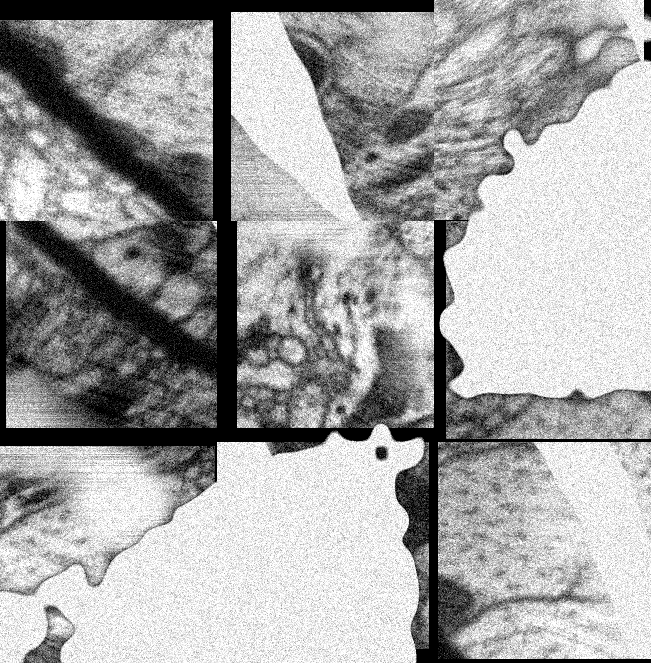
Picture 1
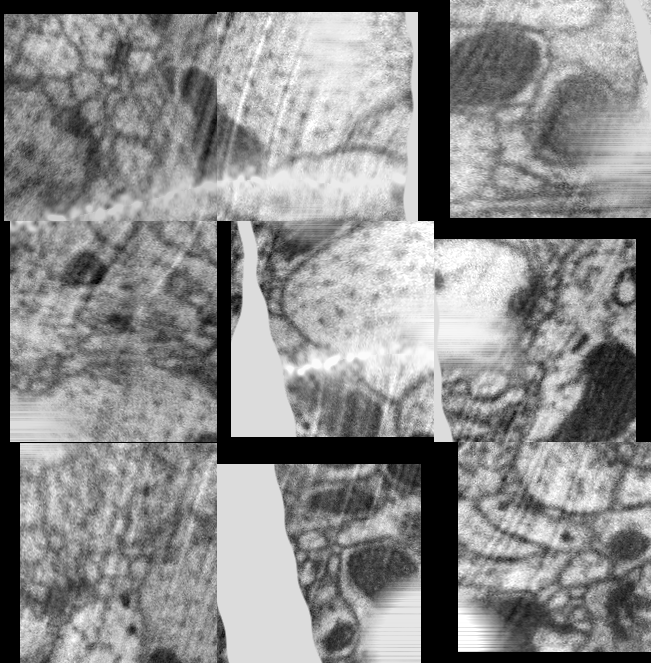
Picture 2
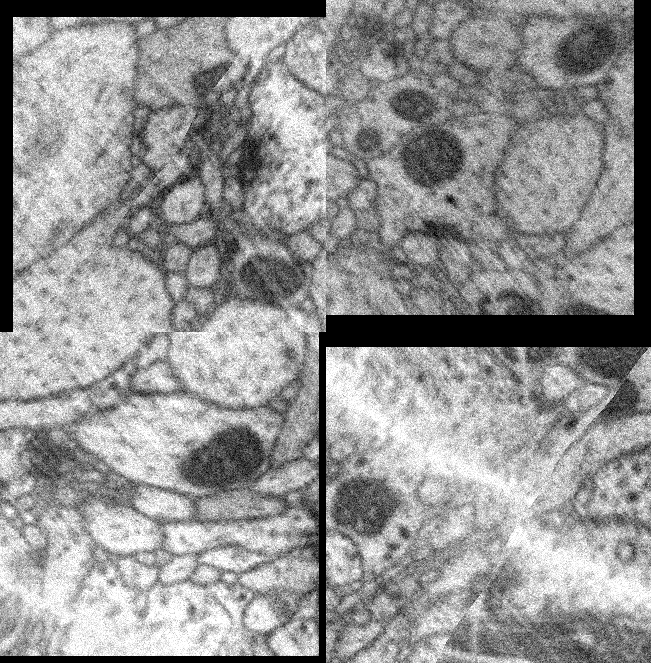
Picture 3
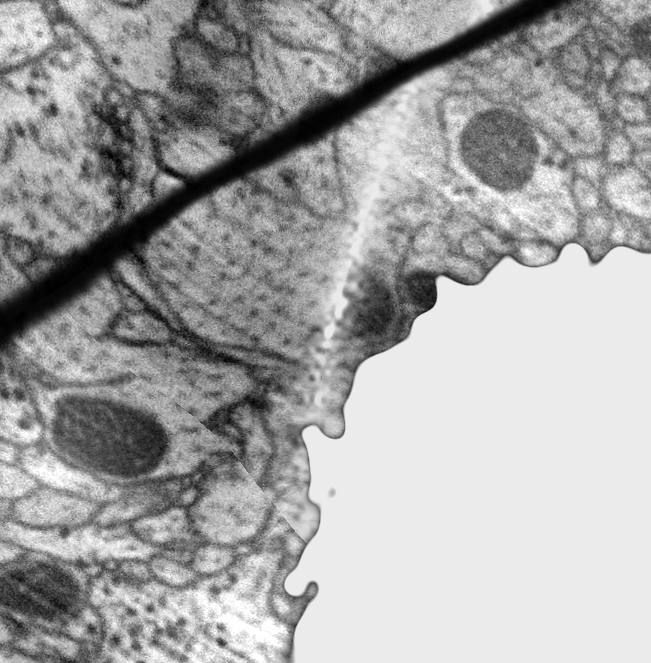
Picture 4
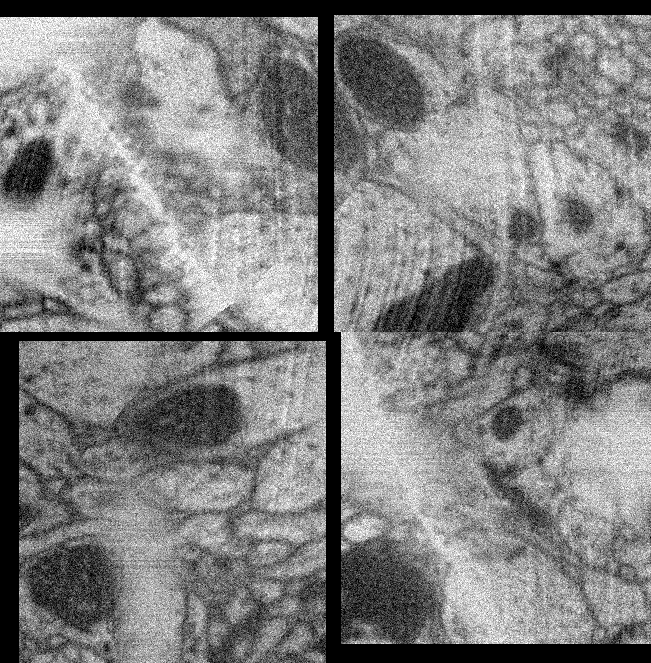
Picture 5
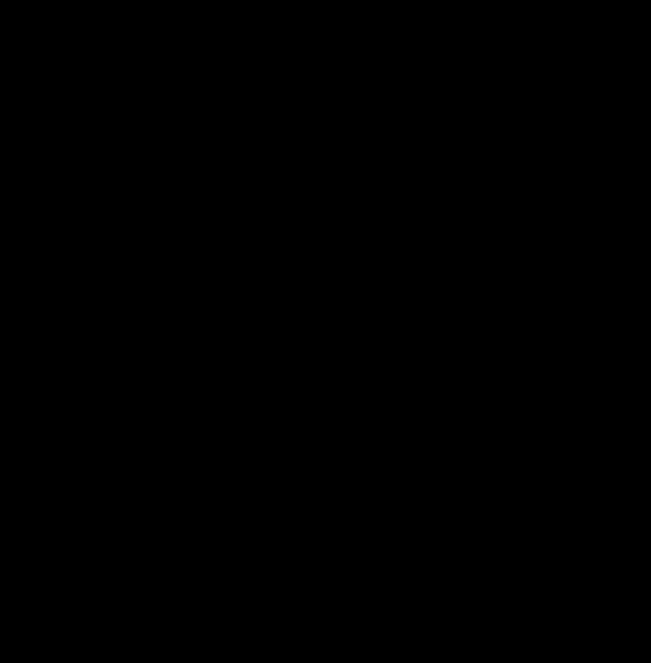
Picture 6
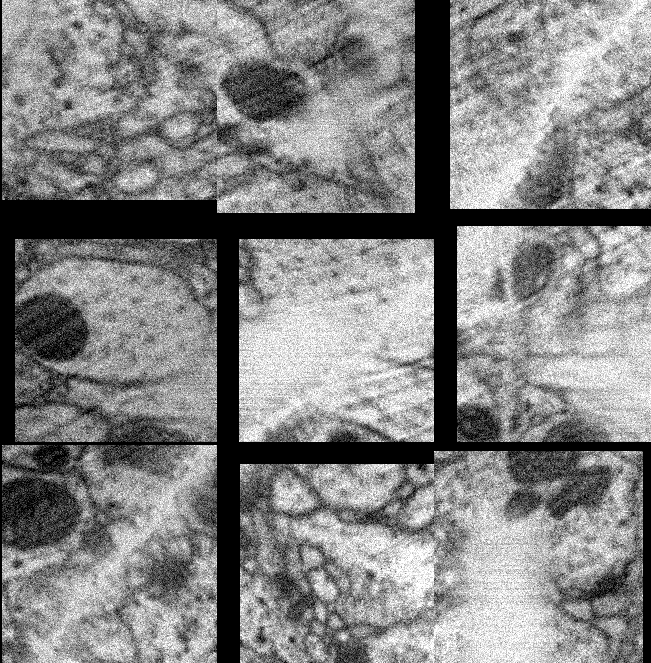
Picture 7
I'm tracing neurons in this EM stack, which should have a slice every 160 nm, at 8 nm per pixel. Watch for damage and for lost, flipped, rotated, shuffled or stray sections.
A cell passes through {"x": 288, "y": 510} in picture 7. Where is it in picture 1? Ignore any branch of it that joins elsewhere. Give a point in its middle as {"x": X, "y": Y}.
{"x": 177, "y": 302}

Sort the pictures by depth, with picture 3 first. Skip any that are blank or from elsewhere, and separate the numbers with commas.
3, 4, 5, 2, 1, 7

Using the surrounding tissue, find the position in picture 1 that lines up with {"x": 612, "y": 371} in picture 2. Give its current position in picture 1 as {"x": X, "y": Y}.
{"x": 385, "y": 339}

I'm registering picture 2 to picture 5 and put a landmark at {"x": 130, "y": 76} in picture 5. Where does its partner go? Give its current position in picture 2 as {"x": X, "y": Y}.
{"x": 532, "y": 299}

